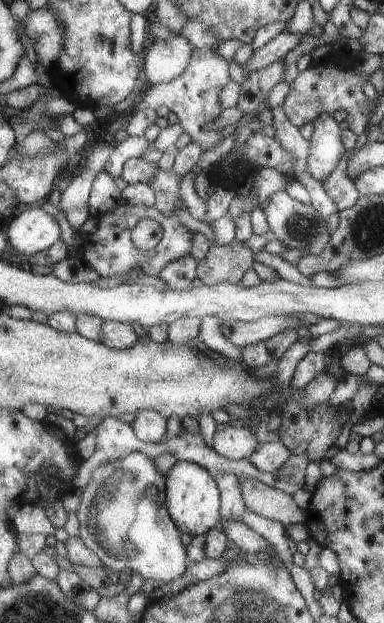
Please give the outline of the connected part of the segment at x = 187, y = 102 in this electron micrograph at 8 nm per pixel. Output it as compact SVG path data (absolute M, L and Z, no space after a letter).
M188 17L179 35L187 39L194 47L187 69L171 81L147 84L147 90L144 90L142 101L138 103L137 107L133 108L125 132L129 136L144 135L147 128L154 125L157 109L161 105L165 105L177 115L184 125L185 132L194 137L193 142L201 145L203 151L207 151L222 141L220 131L213 132L210 125L225 109L220 103L219 95L221 95L222 89L227 83L231 81L231 73L229 73L231 63L217 52L217 47L221 47L223 42L222 39L219 39L203 21Z

